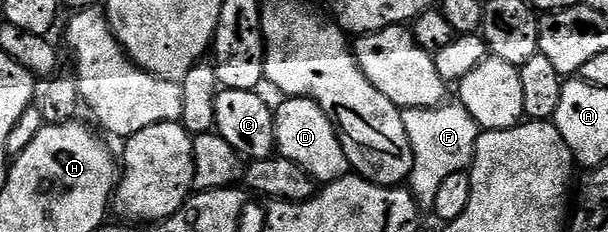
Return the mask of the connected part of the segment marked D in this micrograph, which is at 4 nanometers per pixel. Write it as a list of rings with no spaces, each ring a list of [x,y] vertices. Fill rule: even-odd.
[[[286,97],[282,104],[274,107],[274,128],[276,129],[276,151],[279,156],[296,165],[312,176],[319,184],[335,183],[345,175],[351,174],[352,168],[344,153],[344,145],[340,145],[338,131],[334,121],[320,109],[314,99]]]

